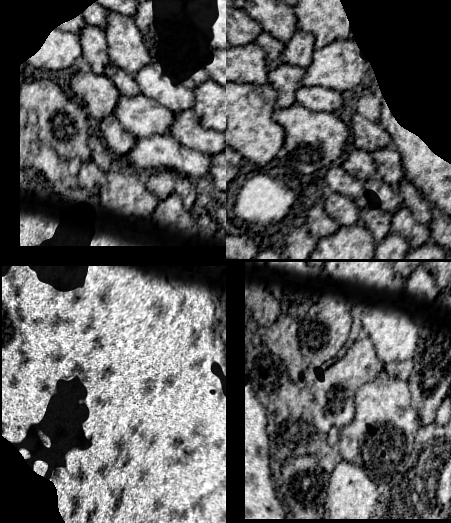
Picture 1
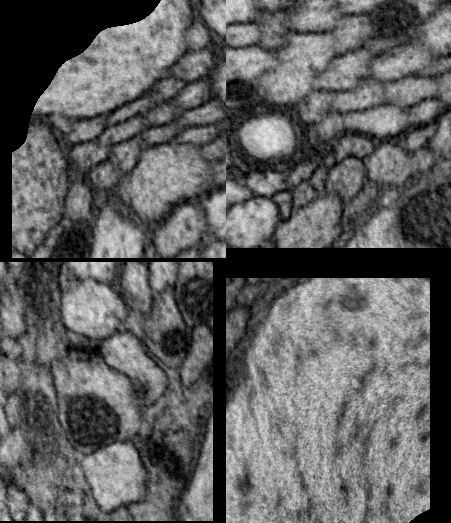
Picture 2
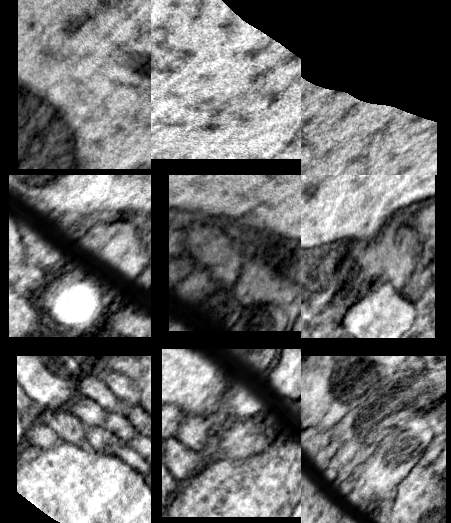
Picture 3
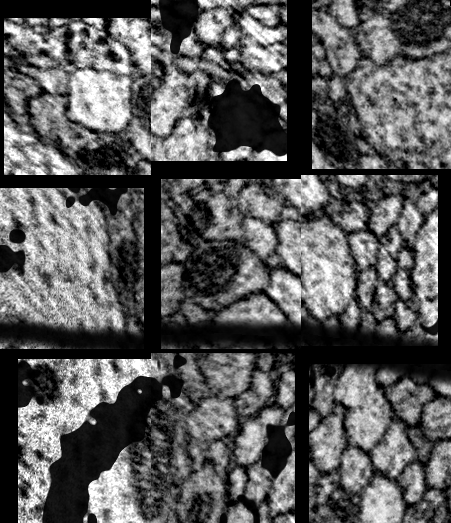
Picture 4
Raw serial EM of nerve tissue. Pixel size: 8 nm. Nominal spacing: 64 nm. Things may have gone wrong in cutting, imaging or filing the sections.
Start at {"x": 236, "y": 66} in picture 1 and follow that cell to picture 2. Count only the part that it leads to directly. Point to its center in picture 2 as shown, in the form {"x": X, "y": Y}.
{"x": 317, "y": 13}

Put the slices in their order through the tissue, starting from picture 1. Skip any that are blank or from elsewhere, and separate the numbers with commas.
1, 3, 2, 4

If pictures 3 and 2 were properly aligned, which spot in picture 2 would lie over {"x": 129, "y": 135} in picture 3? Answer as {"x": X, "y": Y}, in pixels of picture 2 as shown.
{"x": 409, "y": 317}

